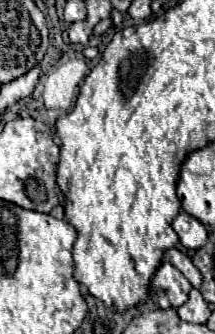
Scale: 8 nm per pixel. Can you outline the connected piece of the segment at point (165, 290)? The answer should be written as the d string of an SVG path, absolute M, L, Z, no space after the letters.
M163 262L151 280L149 296L159 308L179 308L187 302L191 288L191 282L173 264Z

